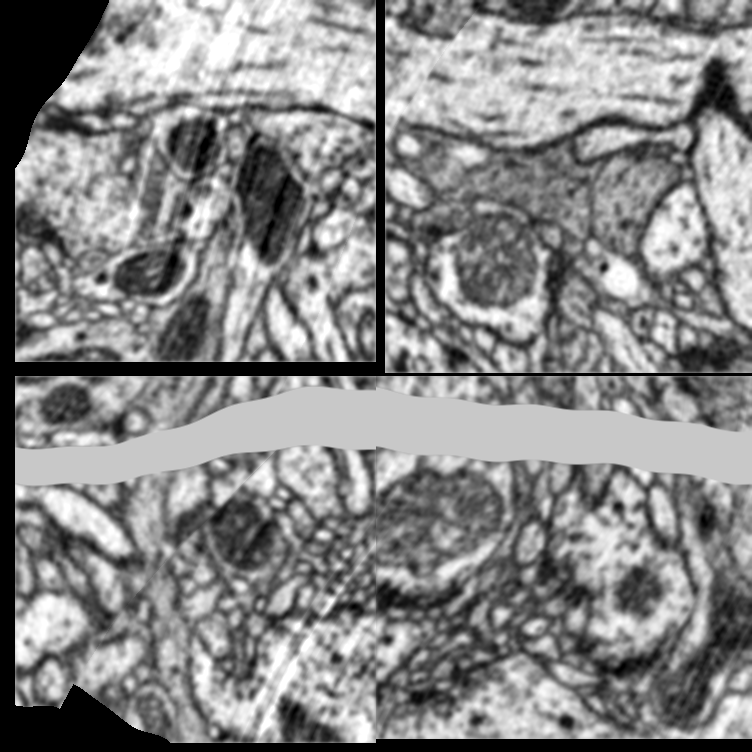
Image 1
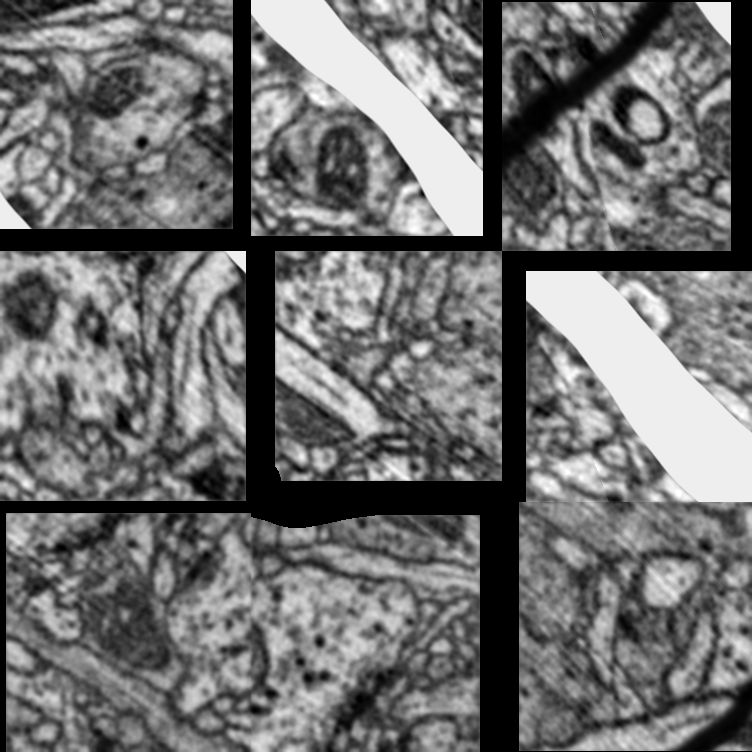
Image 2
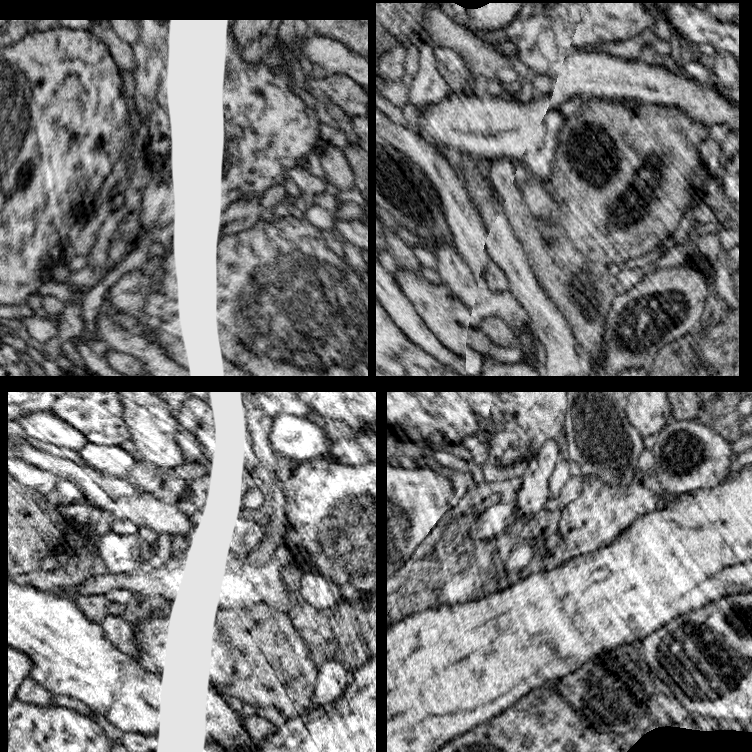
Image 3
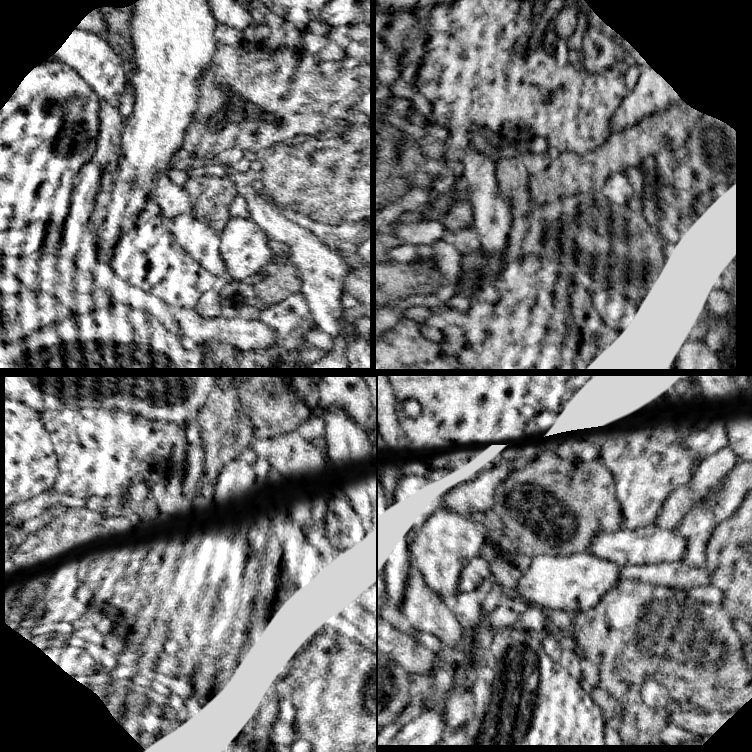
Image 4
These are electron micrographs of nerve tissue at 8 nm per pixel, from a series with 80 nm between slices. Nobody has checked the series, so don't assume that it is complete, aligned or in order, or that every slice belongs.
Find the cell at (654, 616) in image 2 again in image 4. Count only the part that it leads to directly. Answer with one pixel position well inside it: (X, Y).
(211, 195)

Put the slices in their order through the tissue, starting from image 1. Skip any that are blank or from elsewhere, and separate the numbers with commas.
1, 3, 2, 4

